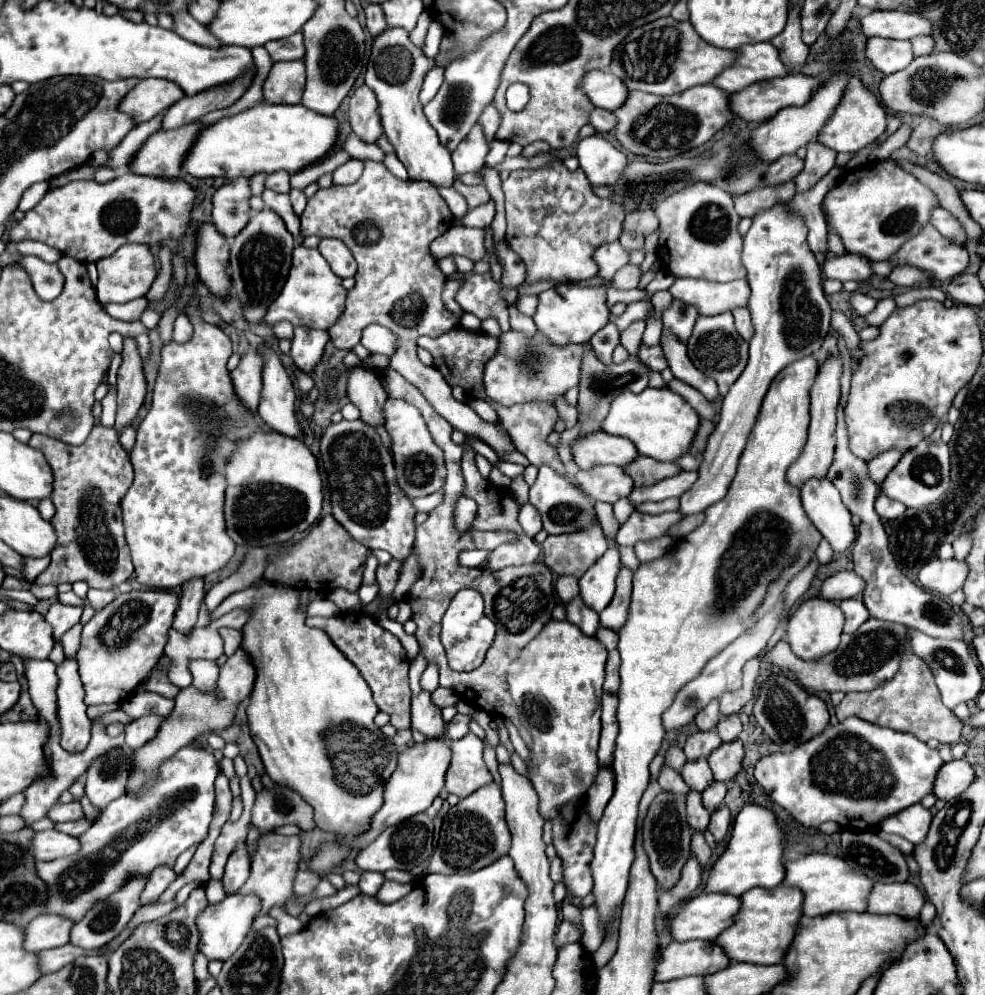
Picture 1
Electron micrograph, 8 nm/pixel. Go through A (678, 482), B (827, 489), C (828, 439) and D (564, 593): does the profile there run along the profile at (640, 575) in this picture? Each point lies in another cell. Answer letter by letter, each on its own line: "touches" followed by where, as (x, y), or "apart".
A: apart
B: touches (808, 516)
C: touches (807, 434)
D: apart

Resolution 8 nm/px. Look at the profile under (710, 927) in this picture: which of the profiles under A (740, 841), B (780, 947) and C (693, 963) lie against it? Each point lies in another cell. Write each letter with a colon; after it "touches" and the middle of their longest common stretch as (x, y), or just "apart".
A: touches (723, 893)
B: touches (733, 919)
C: touches (694, 939)

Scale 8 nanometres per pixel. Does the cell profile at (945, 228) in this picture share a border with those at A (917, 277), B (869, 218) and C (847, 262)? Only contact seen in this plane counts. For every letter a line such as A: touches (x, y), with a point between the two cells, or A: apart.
A: apart
B: touches (930, 213)
C: apart

